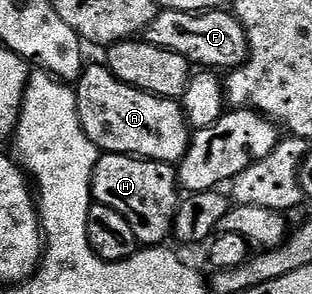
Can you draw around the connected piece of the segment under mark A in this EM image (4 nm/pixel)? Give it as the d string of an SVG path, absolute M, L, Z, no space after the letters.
M86 66L81 78L76 80L77 112L79 121L87 133L89 140L102 152L111 155L135 155L139 159L153 159L156 163L180 164L189 148L191 128L185 117L184 106L176 99L164 99L146 91L135 89L123 81L116 79L109 72L108 66Z

